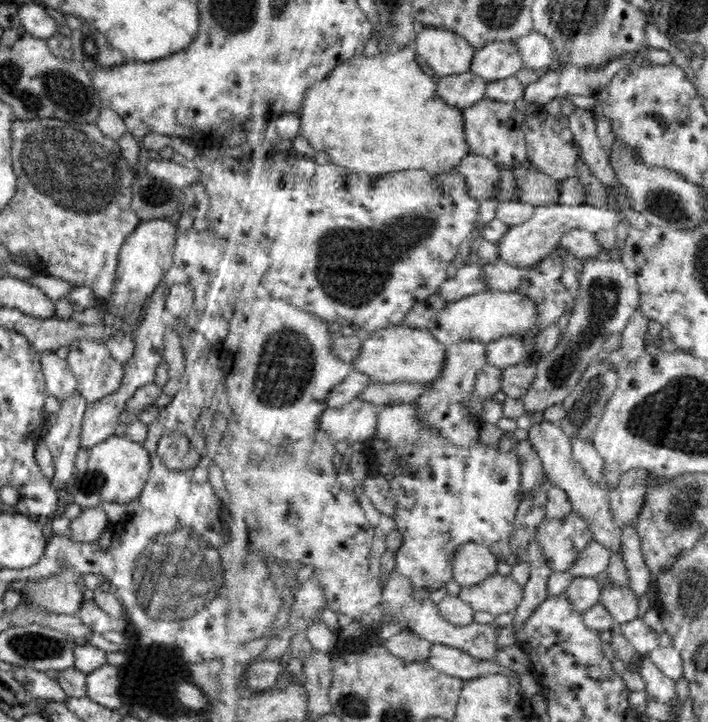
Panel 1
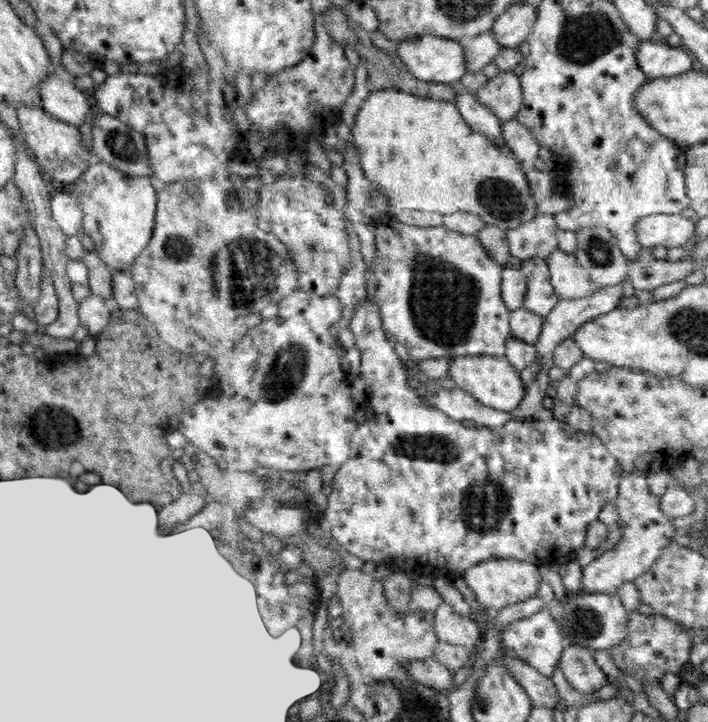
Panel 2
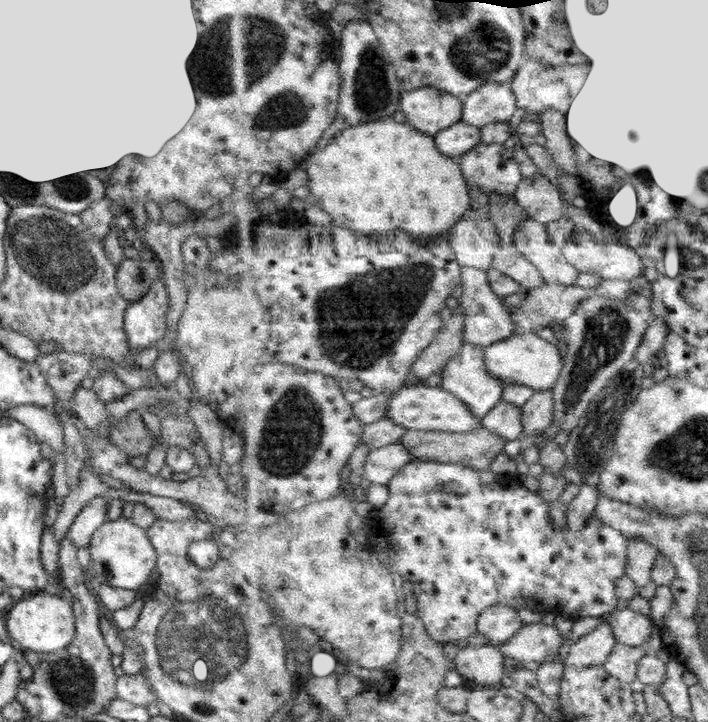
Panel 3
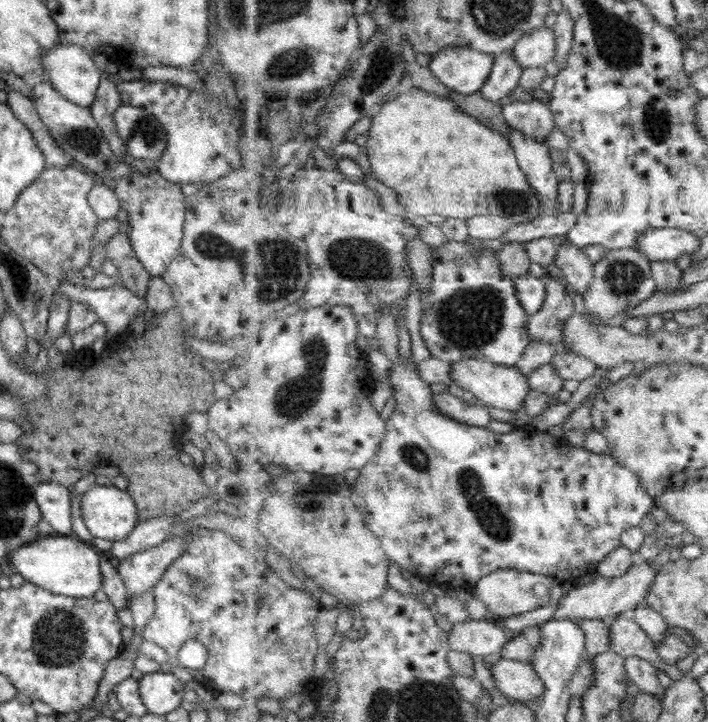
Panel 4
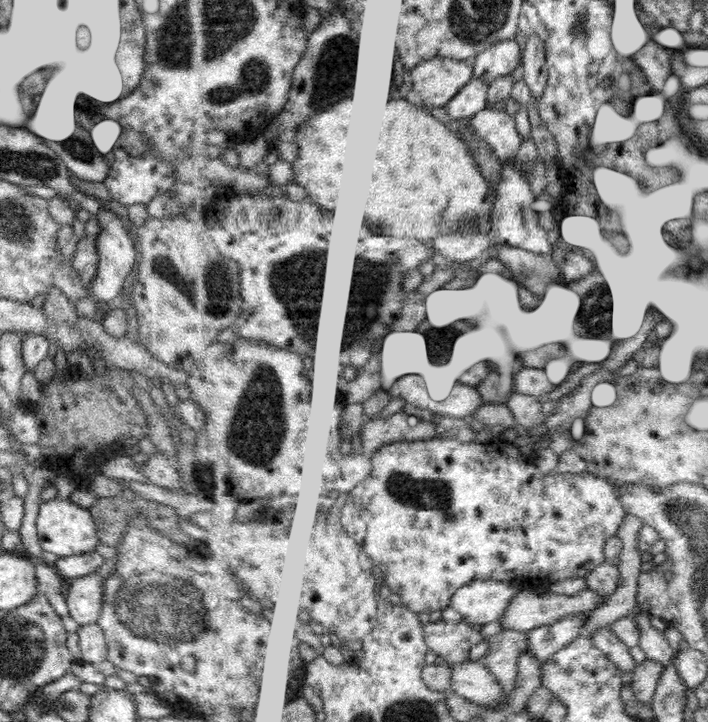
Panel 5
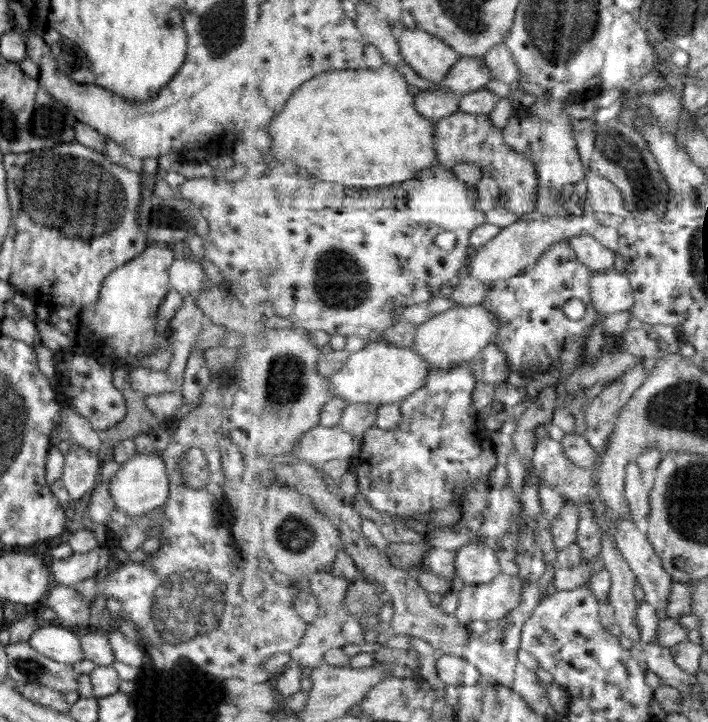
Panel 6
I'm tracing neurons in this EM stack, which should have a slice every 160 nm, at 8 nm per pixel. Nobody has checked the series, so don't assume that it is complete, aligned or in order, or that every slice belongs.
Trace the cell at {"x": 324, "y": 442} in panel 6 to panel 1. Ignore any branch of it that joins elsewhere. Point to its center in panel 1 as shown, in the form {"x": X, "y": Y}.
{"x": 356, "y": 423}

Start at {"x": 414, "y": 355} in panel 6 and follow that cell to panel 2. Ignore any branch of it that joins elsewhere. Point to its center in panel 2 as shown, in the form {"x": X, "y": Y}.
{"x": 492, "y": 379}

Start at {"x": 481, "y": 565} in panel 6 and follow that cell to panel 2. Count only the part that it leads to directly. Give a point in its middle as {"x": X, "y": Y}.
{"x": 498, "y": 584}

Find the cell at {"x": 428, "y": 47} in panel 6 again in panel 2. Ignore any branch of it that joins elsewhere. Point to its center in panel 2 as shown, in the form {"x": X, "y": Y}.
{"x": 439, "y": 59}

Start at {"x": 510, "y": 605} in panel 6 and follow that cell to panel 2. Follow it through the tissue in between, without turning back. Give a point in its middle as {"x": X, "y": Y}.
{"x": 646, "y": 529}

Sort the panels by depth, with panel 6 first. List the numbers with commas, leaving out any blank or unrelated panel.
6, 1, 3, 5, 4, 2

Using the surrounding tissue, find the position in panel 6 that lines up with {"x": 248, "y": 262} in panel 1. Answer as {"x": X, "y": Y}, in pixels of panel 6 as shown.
{"x": 248, "y": 282}

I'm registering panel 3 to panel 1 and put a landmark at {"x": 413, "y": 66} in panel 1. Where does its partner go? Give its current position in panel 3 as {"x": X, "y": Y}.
{"x": 392, "y": 122}

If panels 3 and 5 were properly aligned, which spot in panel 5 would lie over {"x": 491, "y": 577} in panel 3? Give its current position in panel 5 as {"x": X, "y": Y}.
{"x": 464, "y": 549}

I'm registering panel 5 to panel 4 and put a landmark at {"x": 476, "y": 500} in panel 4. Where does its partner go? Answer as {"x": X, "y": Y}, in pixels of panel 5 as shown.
{"x": 451, "y": 513}

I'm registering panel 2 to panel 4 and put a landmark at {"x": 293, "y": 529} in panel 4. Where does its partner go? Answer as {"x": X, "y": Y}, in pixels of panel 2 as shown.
{"x": 274, "y": 526}

